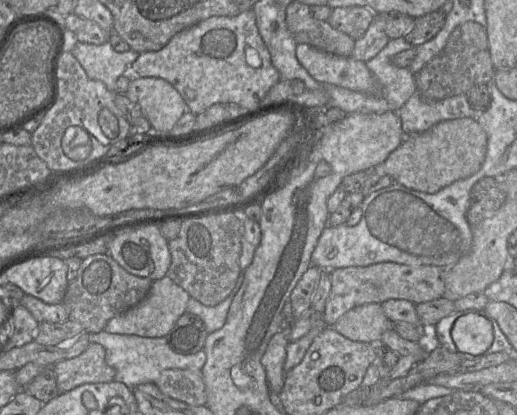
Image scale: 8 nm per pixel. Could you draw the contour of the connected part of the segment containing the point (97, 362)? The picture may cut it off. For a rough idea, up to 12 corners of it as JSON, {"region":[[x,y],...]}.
{"region":[[101,344],[53,364],[59,393],[114,380]]}

